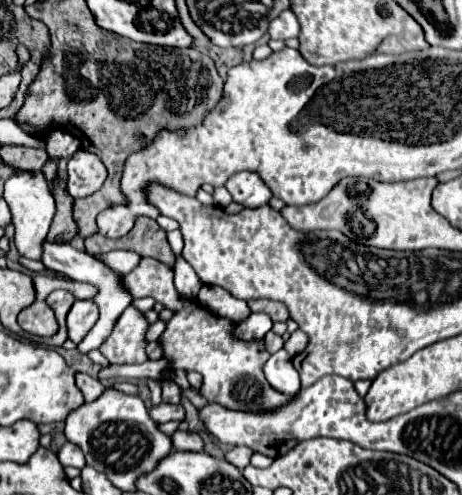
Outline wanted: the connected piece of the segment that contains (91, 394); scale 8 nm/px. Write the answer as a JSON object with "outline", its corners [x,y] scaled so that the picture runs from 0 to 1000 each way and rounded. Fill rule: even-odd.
{"outline":[[[177,752],[165,756],[165,776],[169,776],[169,784],[177,788],[186,812],[203,812],[203,808],[216,804],[221,792],[229,788],[212,764],[195,764],[190,756],[177,756]]]}

